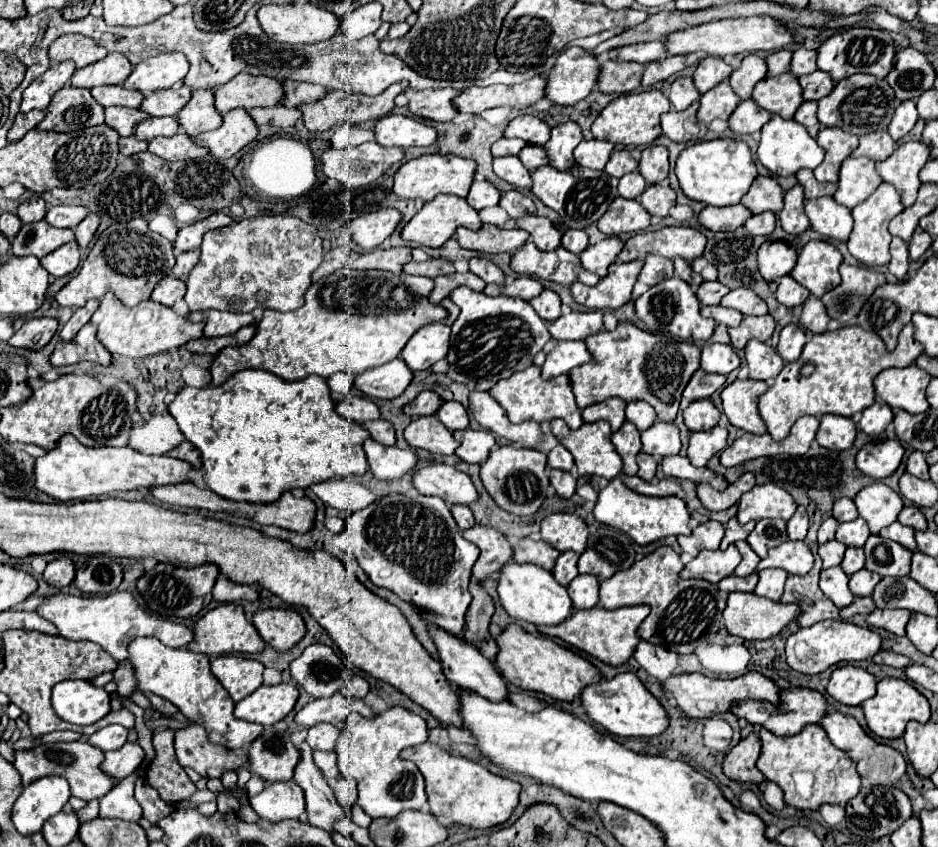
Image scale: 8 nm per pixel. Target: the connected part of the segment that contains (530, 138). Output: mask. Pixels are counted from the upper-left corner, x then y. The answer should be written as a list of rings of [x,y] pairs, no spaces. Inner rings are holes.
[[[518,116],[514,118],[506,132],[504,132],[506,138],[520,138],[524,140],[526,144],[534,144],[534,146],[544,146],[550,138],[550,128],[544,120],[536,118],[536,116]]]

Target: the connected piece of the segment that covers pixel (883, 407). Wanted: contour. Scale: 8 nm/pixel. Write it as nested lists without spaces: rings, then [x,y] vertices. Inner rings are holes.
[[[876,400],[870,408],[866,408],[862,412],[858,428],[862,432],[866,432],[868,436],[880,436],[880,434],[884,434],[886,426],[892,422],[892,418],[894,418],[894,414],[892,414],[890,406],[882,400]]]

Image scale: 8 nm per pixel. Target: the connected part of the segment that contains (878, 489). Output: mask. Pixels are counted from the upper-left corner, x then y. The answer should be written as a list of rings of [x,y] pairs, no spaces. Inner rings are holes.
[[[874,482],[870,486],[864,486],[856,494],[854,504],[858,508],[860,518],[868,522],[872,534],[878,534],[882,528],[890,526],[902,510],[900,494],[888,488],[884,482]]]

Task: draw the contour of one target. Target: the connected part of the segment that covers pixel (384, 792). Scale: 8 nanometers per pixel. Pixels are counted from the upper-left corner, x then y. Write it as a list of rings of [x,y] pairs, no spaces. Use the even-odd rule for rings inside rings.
[[[394,706],[374,718],[350,714],[345,725],[346,732],[350,736],[348,736],[348,740],[338,742],[338,768],[342,770],[342,776],[348,776],[350,780],[354,780],[356,790],[358,790],[358,806],[362,806],[364,812],[372,818],[394,818],[404,810],[420,810],[426,804],[424,778],[414,762],[406,762],[400,758],[400,752],[408,746],[416,746],[416,744],[422,744],[428,740],[428,730],[426,730],[424,718],[412,714],[410,710],[406,710],[402,706]]]

